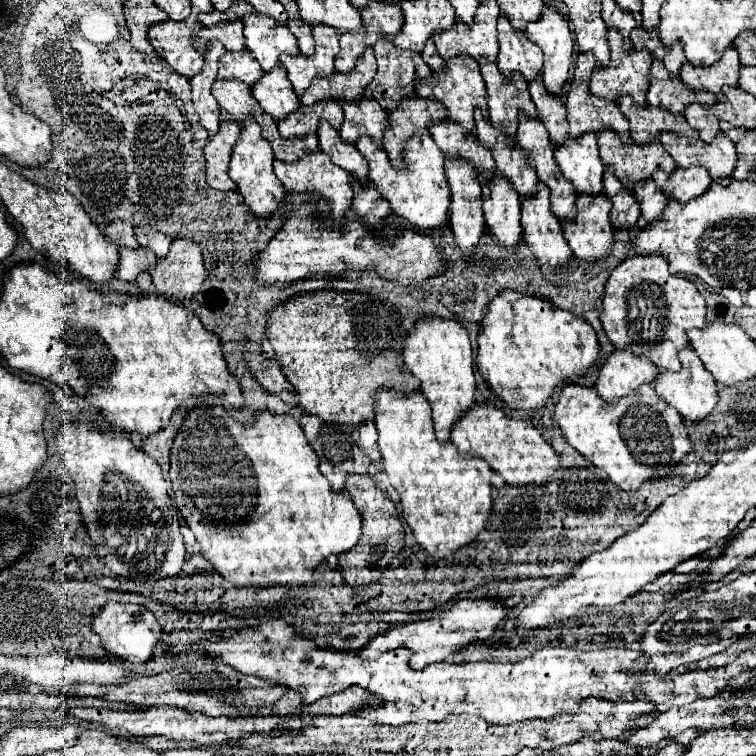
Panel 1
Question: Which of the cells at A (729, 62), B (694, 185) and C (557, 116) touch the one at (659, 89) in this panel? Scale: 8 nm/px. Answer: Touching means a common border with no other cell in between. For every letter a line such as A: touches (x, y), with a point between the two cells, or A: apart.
A: touches (698, 90)
B: apart
C: apart

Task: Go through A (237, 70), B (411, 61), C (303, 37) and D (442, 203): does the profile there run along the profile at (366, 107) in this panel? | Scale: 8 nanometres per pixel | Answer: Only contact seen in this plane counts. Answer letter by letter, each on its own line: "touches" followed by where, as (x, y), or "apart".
A: apart
B: touches (376, 103)
C: apart
D: touches (372, 141)

